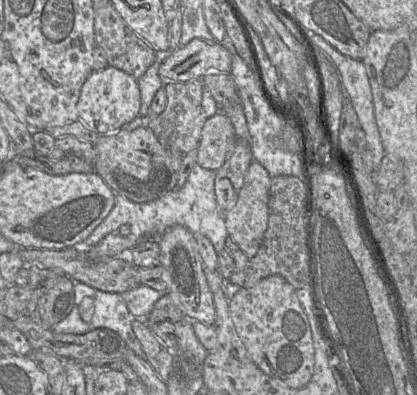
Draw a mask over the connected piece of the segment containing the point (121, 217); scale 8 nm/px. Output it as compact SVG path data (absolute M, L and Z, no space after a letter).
M195 165L190 171L185 184L178 190L146 203L136 203L121 194L116 195L115 205L108 216L80 244L82 248L92 248L105 236L118 231L121 225L129 225L134 236L159 238L169 228L175 225L186 227L193 234L207 237L217 253L224 250L228 232L223 214L216 201L214 183L216 172Z

